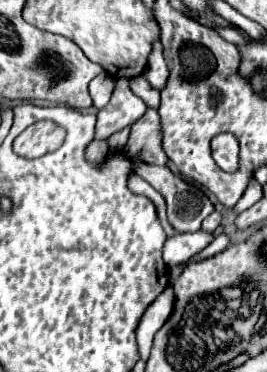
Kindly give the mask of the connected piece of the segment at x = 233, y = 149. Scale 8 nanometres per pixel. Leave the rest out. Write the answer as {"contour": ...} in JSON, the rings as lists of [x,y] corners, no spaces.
{"contour":[[[218,134],[212,140],[212,158],[220,168],[238,168],[238,140],[232,134]]]}

